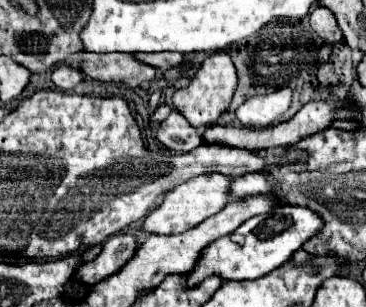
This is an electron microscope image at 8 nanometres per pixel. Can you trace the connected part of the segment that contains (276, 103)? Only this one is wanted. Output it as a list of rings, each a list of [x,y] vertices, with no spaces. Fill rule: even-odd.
[[[282,88],[266,96],[248,98],[238,110],[236,118],[246,128],[266,128],[274,124],[292,104],[292,90]]]

